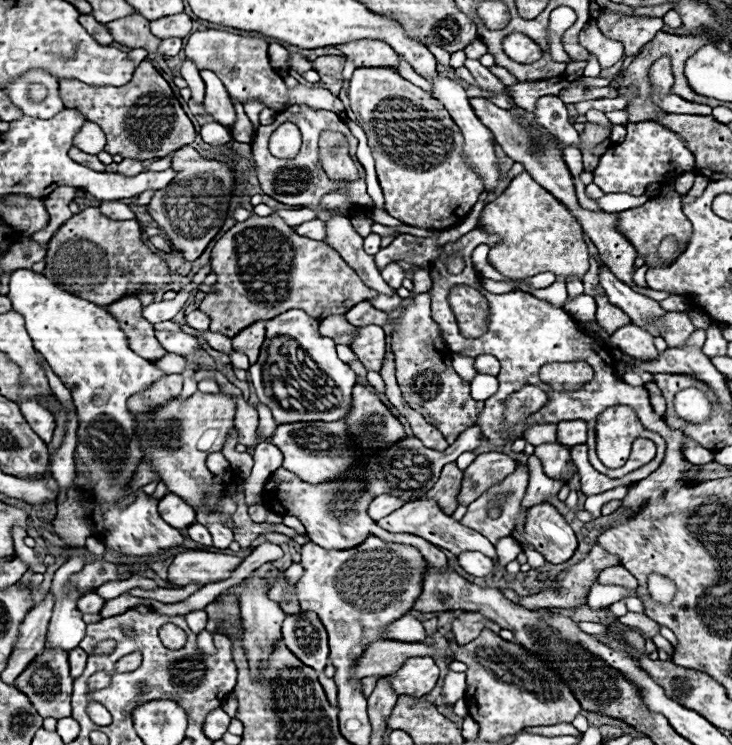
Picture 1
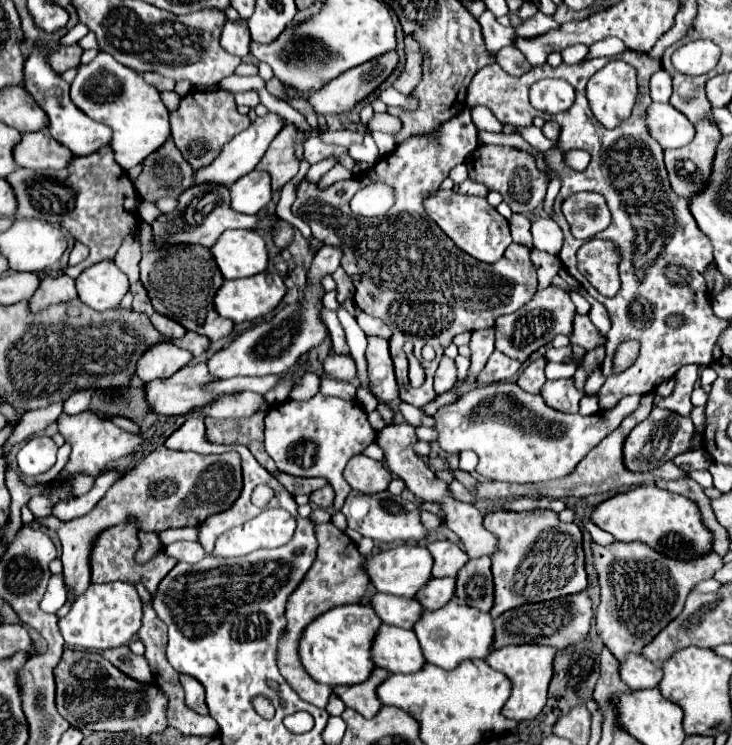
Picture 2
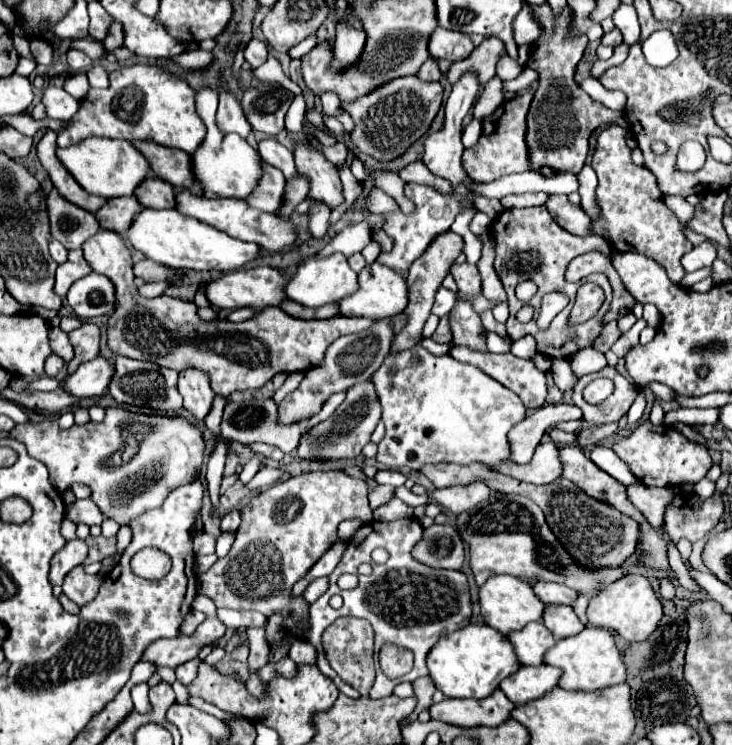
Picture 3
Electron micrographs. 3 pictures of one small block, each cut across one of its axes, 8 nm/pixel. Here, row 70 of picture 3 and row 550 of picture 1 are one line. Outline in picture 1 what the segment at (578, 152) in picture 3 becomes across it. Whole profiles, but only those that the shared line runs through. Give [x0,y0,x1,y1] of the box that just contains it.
[524,502,578,564]

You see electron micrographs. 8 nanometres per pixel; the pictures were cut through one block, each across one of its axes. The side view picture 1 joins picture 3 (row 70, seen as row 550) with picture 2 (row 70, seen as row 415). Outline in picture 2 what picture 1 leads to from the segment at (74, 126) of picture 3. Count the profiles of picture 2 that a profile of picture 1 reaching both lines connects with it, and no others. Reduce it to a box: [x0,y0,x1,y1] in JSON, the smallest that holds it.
[70,52,170,172]

